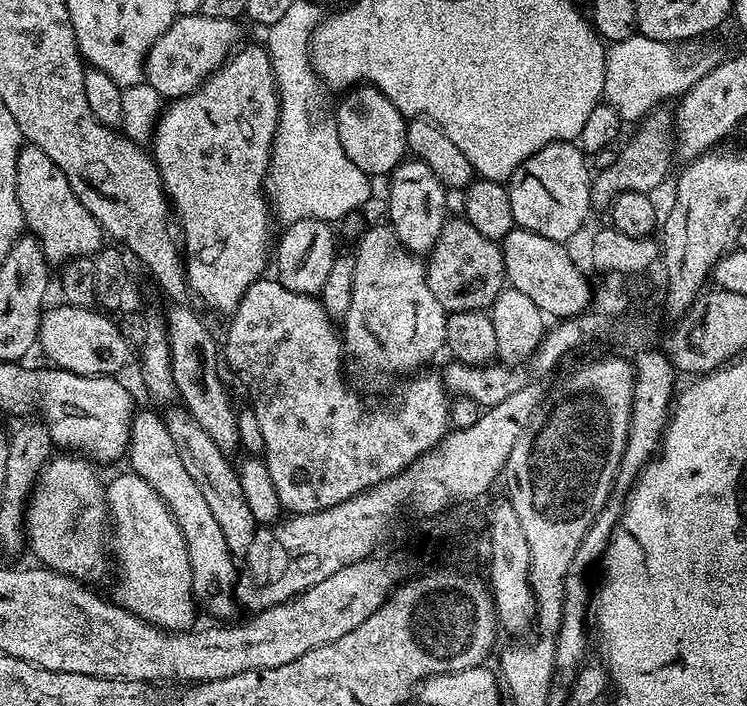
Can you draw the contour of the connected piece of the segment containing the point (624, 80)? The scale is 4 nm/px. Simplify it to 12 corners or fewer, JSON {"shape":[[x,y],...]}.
{"shape":[[639,34],[607,45],[603,99],[639,122],[712,69]]}

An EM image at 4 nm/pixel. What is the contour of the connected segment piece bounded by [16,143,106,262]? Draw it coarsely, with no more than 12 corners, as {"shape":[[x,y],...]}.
{"shape":[[38,146],[16,154],[16,197],[50,262],[106,233]]}

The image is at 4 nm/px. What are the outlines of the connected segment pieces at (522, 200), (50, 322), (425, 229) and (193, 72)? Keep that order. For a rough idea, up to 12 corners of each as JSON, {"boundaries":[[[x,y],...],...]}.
{"boundaries":[[[557,142],[507,181],[516,227],[568,242],[593,211],[589,161]],[[66,303],[40,318],[61,372],[116,376],[134,348],[111,315]],[[401,160],[387,223],[410,251],[431,252],[446,219],[444,185]],[[177,16],[144,60],[169,101],[232,55],[237,21]]]}

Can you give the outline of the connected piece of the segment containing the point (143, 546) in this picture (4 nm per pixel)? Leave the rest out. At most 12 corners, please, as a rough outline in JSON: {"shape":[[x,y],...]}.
{"shape":[[150,482],[108,484],[119,603],[191,629],[198,604],[182,530]]}

